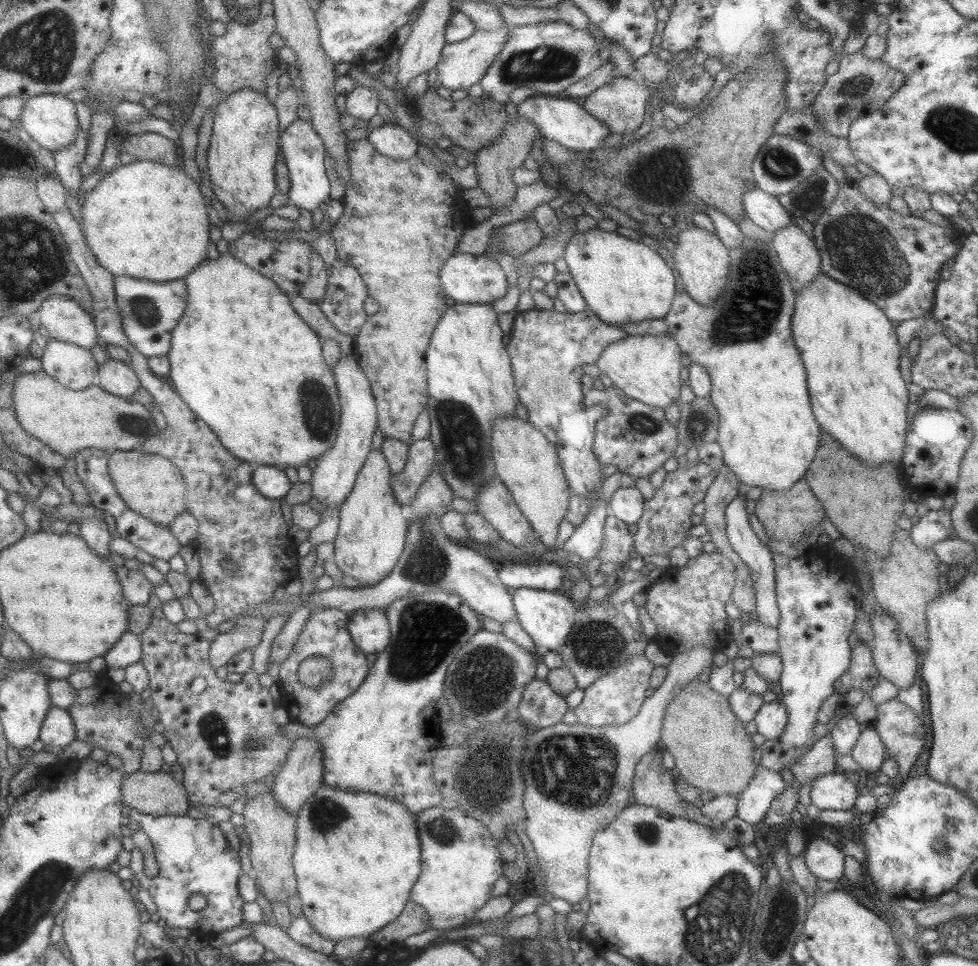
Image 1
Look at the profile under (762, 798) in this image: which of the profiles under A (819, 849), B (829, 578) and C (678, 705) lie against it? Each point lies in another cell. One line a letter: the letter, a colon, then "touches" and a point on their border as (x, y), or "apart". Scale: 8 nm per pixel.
A: apart
B: touches (768, 769)
C: touches (748, 781)

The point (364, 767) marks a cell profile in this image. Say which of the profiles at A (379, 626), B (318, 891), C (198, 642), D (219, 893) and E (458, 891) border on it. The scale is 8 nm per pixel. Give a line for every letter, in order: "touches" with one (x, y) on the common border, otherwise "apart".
A: touches (389, 631)
B: touches (371, 793)
C: touches (285, 734)
D: apart
E: touches (425, 809)

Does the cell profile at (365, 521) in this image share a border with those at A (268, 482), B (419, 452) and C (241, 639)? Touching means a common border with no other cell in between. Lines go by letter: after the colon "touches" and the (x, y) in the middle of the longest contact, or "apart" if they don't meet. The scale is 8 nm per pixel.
A: apart
B: touches (392, 494)
C: apart

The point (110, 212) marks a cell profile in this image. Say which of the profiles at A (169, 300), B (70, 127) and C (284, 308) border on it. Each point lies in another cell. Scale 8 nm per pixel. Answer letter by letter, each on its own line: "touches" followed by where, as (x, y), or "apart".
A: touches (146, 278)
B: apart
C: touches (194, 267)

